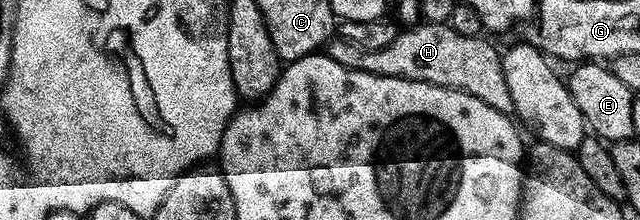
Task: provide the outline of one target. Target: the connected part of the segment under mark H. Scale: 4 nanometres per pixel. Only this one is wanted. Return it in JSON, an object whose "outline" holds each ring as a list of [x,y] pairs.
{"outline":[[[428,22],[399,32],[390,44],[373,48],[370,52],[349,40],[333,38],[327,45],[327,54],[335,62],[360,72],[454,88],[487,102],[487,106],[495,110],[506,114],[513,112],[511,90],[507,90],[507,78],[503,78],[501,52],[495,45],[488,44],[484,35],[464,36],[448,23]]]}

